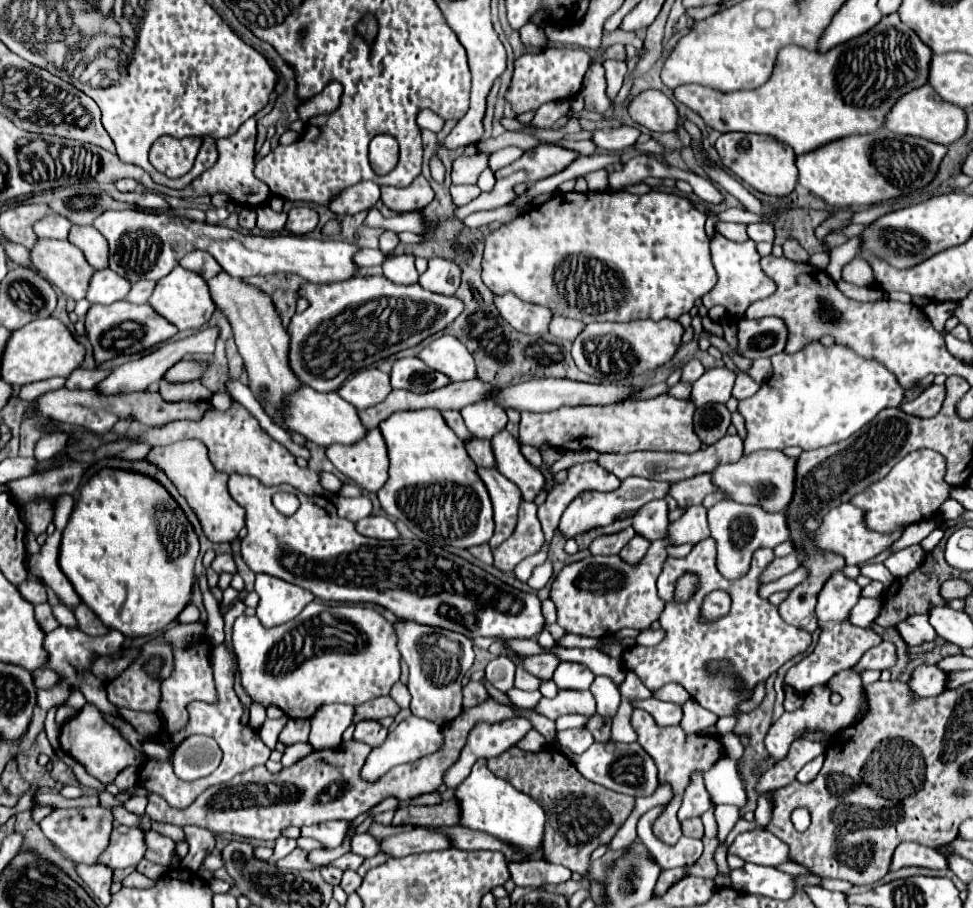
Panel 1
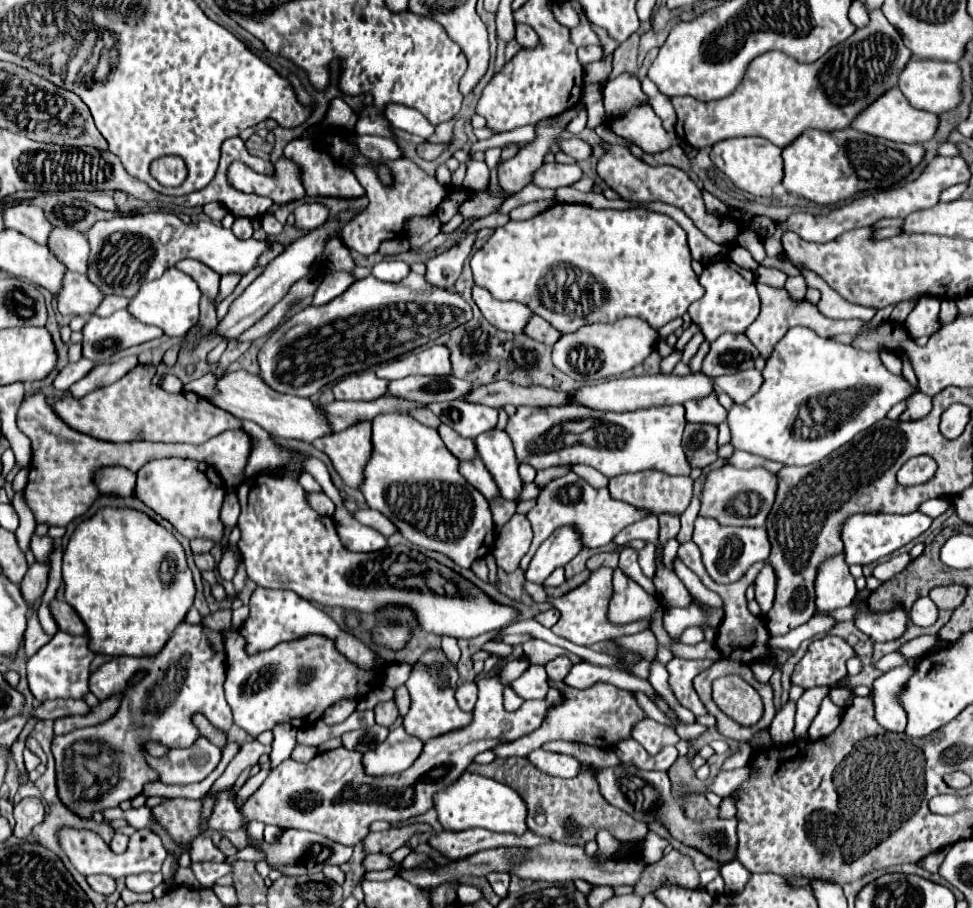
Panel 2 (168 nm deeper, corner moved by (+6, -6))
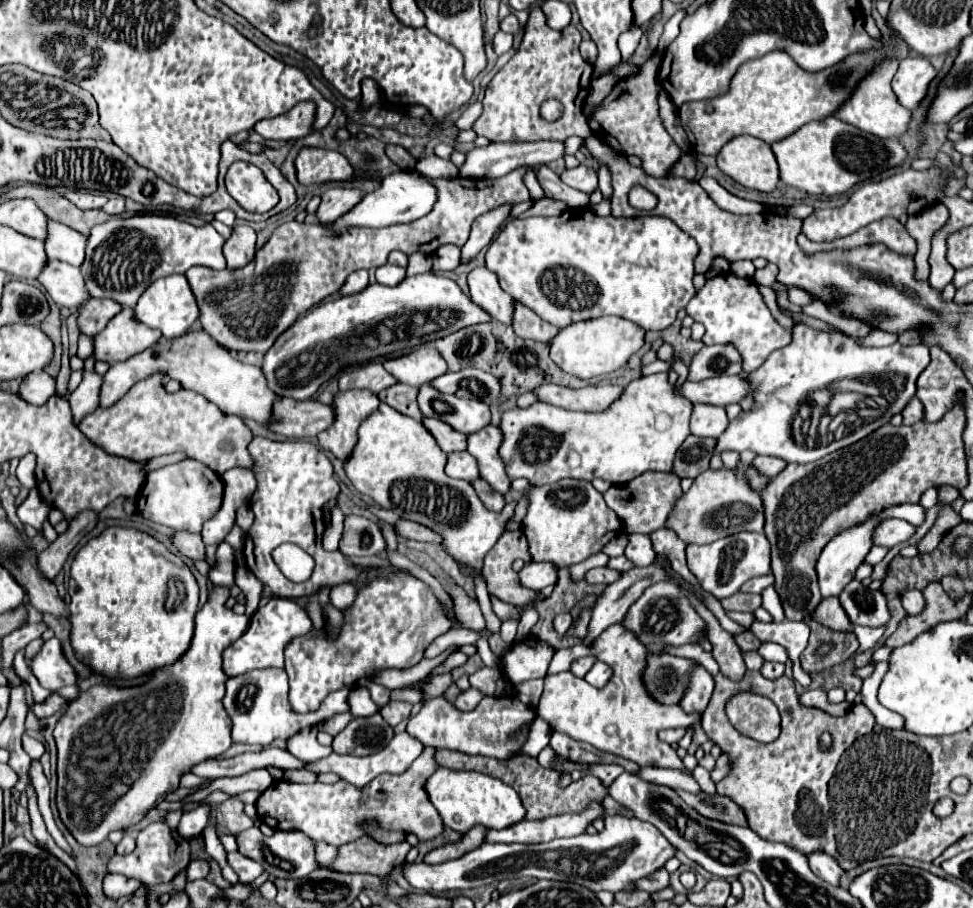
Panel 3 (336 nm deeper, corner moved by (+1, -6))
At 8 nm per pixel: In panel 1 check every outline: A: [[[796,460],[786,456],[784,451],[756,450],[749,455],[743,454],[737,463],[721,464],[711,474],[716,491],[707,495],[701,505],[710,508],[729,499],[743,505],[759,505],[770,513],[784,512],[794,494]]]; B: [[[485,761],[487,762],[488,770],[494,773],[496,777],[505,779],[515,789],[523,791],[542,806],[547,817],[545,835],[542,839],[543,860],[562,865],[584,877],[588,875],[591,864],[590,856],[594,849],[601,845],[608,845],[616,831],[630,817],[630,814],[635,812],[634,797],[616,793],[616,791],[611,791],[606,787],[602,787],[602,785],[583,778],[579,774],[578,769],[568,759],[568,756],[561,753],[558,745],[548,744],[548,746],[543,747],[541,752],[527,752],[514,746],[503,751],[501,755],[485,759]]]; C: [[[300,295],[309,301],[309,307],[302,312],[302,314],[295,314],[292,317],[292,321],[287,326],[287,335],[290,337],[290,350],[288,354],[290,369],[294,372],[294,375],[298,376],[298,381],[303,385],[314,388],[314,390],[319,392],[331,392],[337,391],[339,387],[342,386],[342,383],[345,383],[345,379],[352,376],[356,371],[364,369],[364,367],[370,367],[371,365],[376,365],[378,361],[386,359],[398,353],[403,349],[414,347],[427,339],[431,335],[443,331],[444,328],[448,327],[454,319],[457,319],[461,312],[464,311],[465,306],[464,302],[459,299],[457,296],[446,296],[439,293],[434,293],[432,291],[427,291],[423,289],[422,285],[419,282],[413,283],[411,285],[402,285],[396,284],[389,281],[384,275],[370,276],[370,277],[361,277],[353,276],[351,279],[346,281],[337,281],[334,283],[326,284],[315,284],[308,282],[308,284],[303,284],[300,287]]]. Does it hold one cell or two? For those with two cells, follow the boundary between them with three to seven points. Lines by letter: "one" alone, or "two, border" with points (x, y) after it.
A: one
B: one
C: one

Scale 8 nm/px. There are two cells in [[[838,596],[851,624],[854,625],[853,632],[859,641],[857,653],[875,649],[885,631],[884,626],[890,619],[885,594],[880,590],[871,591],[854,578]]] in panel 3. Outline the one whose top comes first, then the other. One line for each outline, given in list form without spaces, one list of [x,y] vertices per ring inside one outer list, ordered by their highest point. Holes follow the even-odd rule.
[[[854,578],[838,596],[851,624],[870,628],[887,625],[890,612],[882,591],[871,591]]]
[[[854,625],[853,628],[853,632],[859,641],[857,653],[867,651],[867,649],[875,649],[876,643],[878,643],[878,640],[883,636],[885,631],[884,626],[870,628],[862,625]]]

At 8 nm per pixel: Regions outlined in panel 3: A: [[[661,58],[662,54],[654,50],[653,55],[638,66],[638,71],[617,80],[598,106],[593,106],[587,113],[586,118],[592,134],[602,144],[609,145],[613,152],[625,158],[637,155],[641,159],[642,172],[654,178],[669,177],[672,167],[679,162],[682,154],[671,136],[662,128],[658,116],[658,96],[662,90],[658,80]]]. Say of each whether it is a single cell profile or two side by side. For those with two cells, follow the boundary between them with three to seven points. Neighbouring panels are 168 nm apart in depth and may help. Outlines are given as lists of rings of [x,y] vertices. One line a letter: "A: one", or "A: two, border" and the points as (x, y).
A: one

